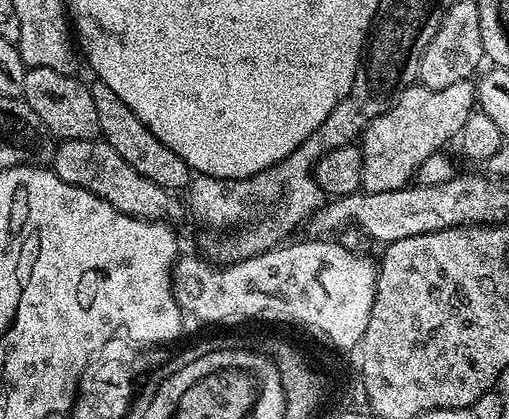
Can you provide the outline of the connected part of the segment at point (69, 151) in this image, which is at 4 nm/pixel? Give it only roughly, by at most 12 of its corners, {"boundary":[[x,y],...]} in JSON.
{"boundary":[[103,138],[56,143],[50,169],[136,219],[186,207]]}

